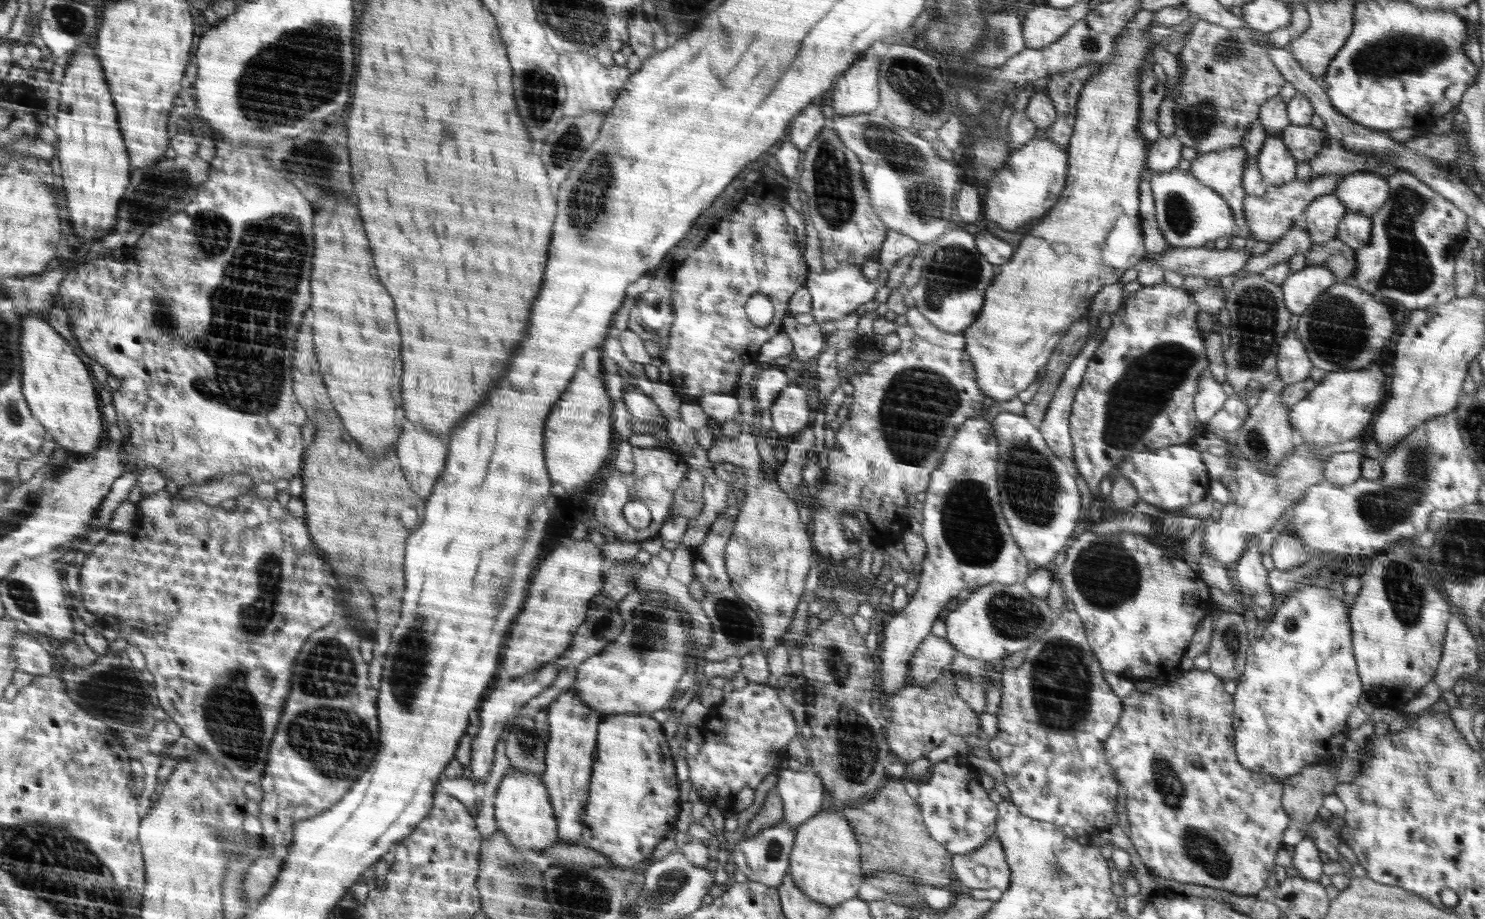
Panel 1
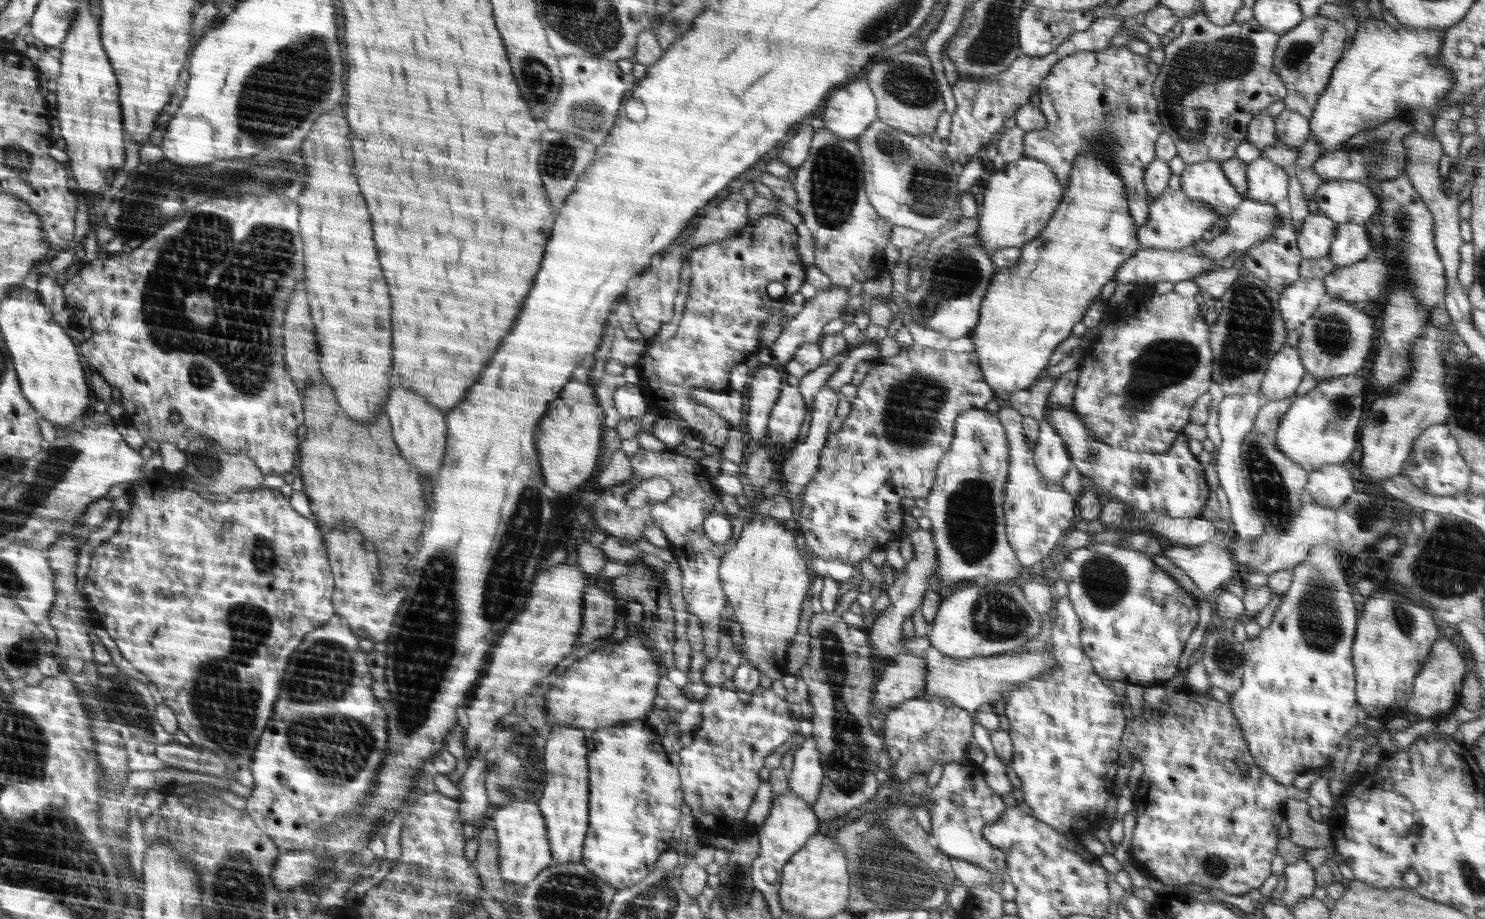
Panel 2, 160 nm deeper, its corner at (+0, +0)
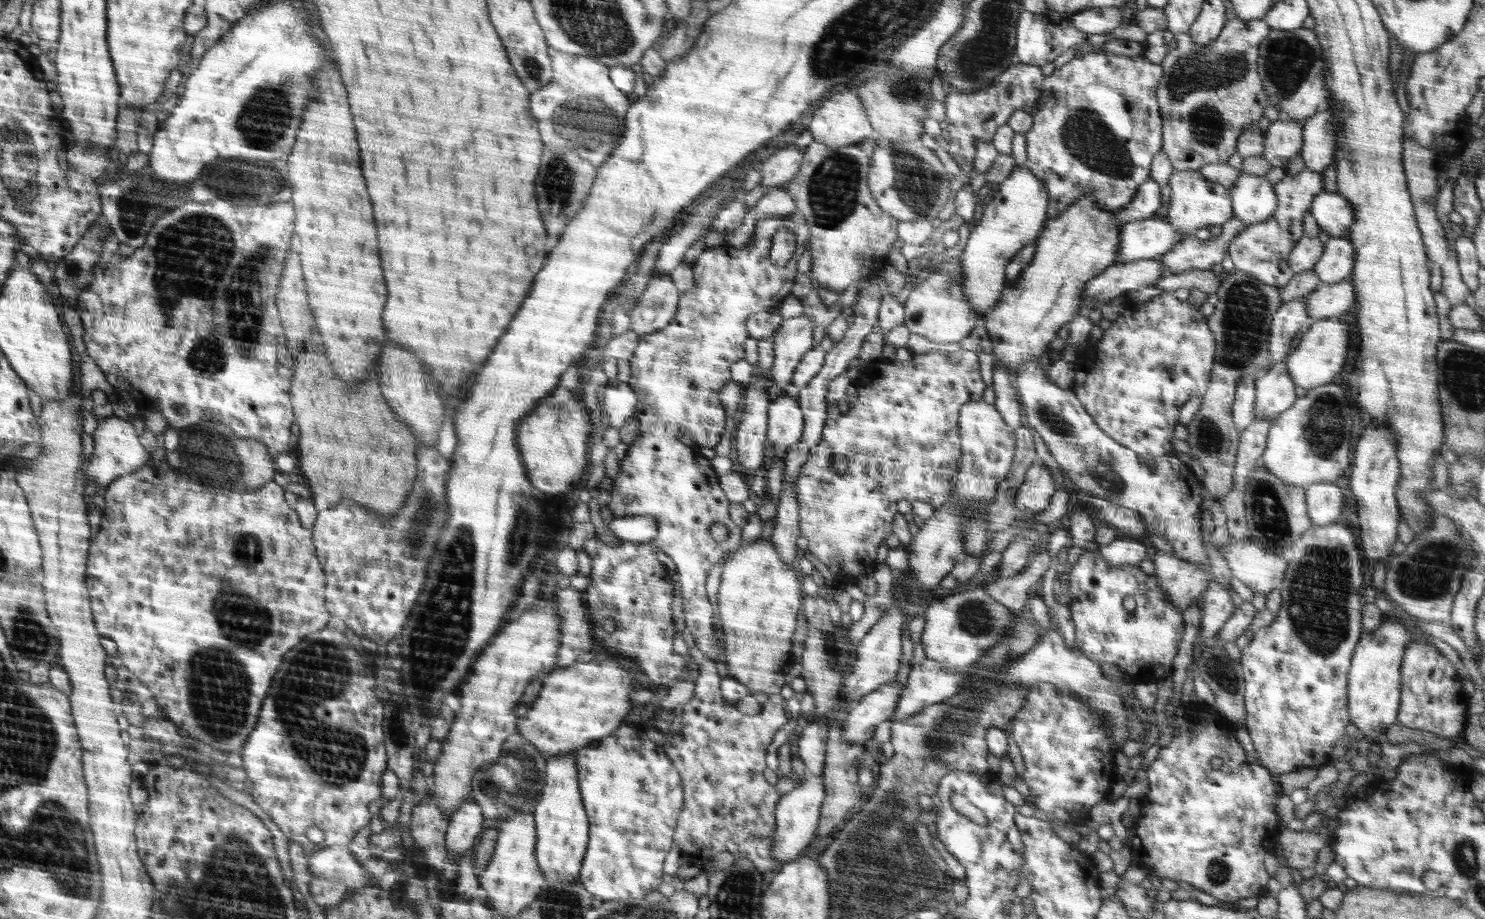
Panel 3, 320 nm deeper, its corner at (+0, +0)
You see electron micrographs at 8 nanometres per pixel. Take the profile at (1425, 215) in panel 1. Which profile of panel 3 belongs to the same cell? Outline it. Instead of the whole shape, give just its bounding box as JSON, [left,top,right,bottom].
[1307,277,1355,323]

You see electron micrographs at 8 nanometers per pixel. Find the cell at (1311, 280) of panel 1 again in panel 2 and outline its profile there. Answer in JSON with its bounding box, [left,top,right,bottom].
[1278,278,1325,331]

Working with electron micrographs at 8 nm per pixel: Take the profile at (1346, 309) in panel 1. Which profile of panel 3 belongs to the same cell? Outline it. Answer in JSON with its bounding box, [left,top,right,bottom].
[1285,316,1350,390]

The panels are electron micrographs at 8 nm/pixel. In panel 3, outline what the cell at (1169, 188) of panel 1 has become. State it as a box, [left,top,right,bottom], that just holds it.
[1116,216,1184,263]

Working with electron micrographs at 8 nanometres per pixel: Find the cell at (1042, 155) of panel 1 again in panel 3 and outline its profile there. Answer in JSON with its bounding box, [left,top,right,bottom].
[958,166,1048,316]

